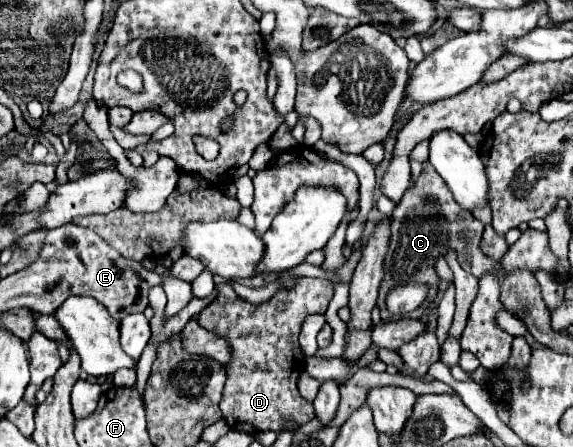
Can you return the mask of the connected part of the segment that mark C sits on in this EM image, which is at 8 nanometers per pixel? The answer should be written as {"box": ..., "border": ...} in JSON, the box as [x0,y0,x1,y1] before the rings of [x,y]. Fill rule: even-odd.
{"box":[378,165,498,319],"border":[[[428,165],[418,177],[416,185],[406,191],[406,195],[400,199],[400,203],[392,213],[390,243],[384,259],[384,279],[380,283],[380,295],[378,295],[378,307],[382,311],[382,319],[396,317],[394,313],[388,311],[384,301],[386,295],[392,291],[392,287],[396,287],[398,281],[402,281],[402,277],[404,277],[404,285],[418,283],[418,285],[428,285],[428,289],[436,289],[438,275],[434,271],[434,263],[452,245],[458,253],[458,261],[464,271],[472,273],[474,277],[480,277],[486,271],[494,271],[498,267],[496,261],[488,259],[478,249],[482,231],[484,231],[484,223],[480,223],[478,219],[472,217],[470,211],[462,211],[462,207],[454,203],[454,195],[450,195],[446,183],[442,183],[434,167]],[[462,233],[468,237],[468,243],[464,241]]]}

